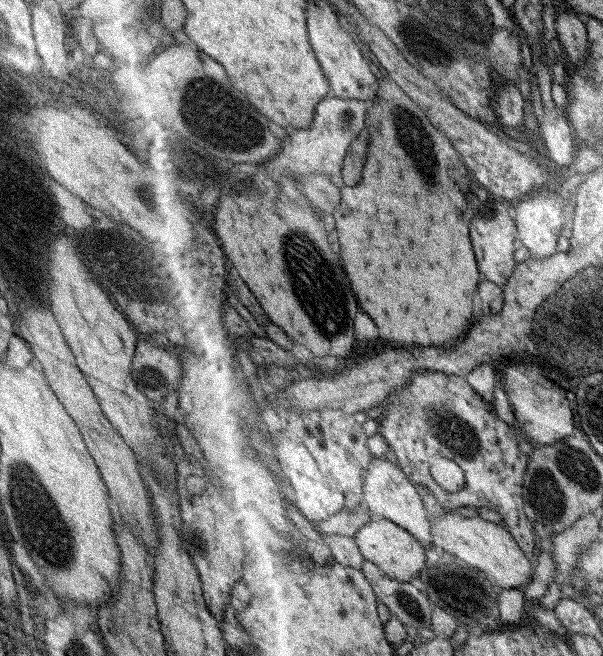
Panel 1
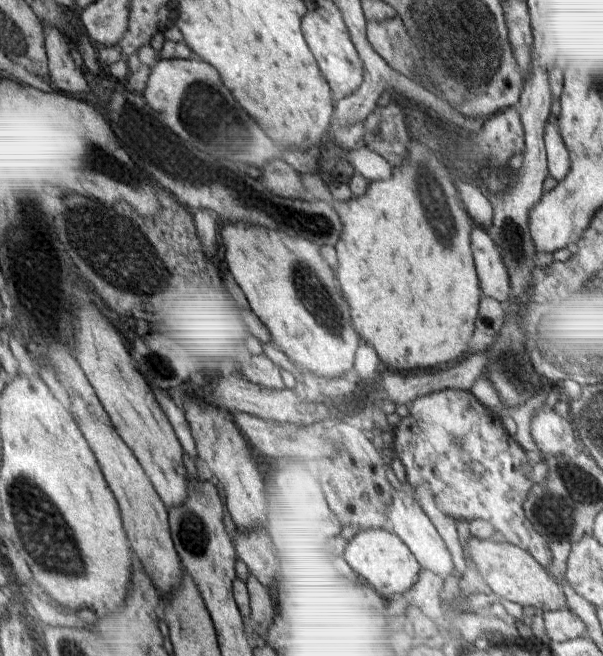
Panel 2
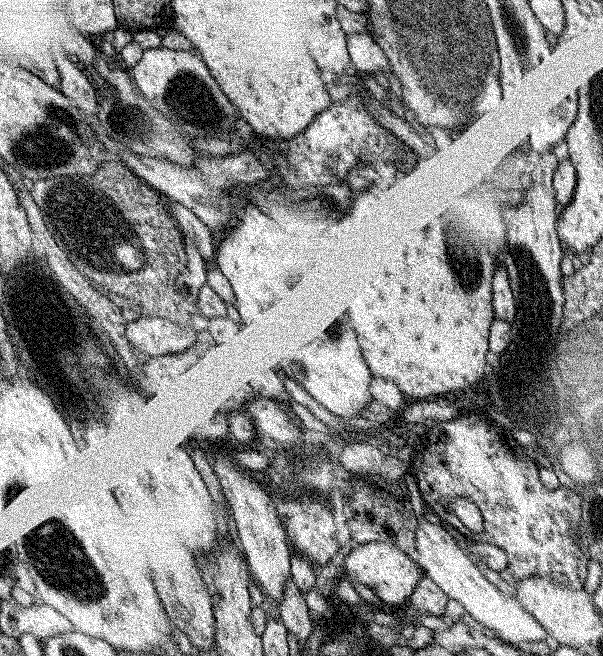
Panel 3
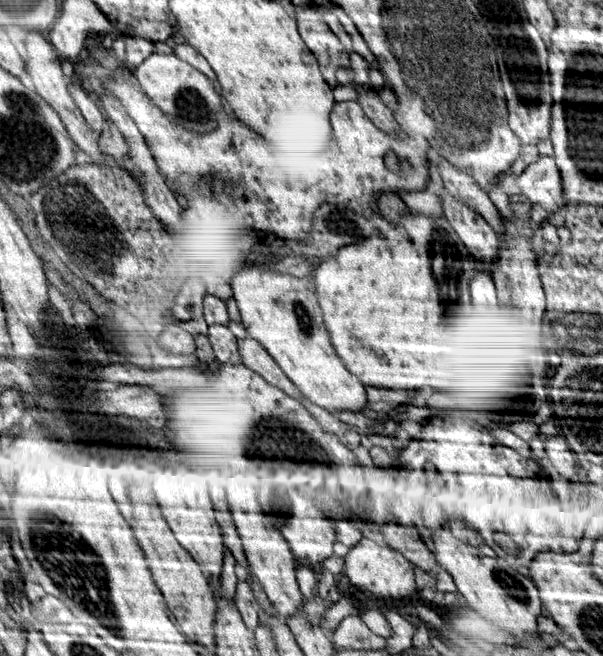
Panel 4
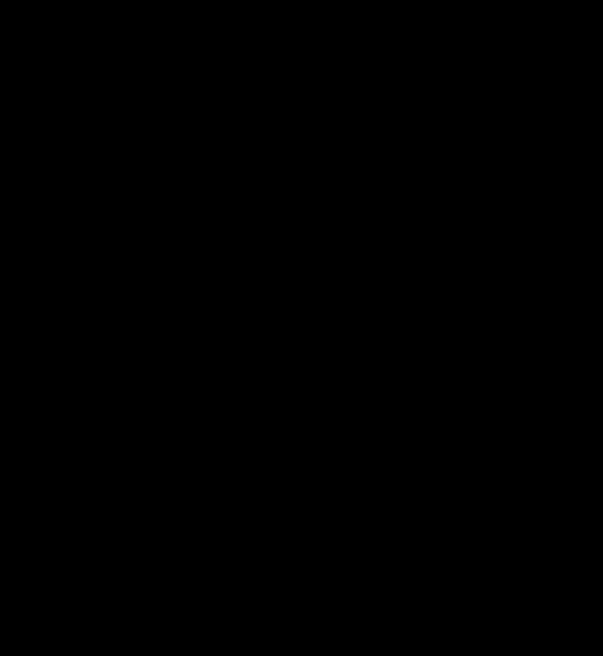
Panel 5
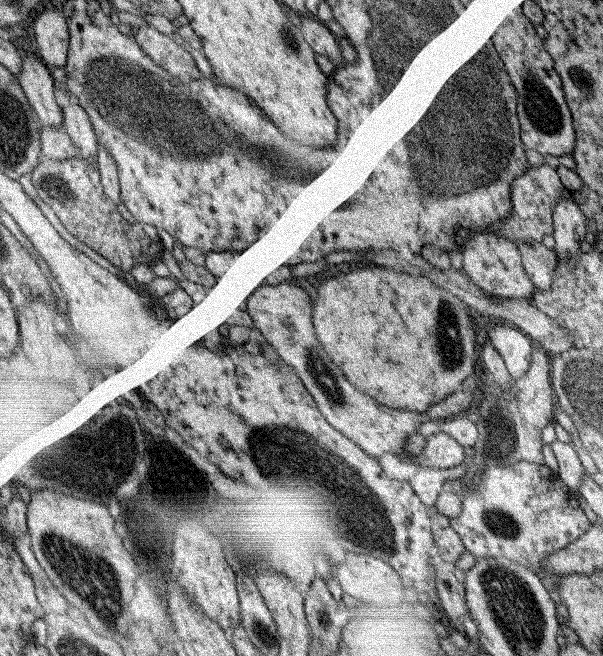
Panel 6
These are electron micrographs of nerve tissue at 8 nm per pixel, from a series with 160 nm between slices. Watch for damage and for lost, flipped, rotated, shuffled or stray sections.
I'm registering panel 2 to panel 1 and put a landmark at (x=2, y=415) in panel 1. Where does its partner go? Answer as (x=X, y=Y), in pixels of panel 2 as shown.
(x=0, y=405)

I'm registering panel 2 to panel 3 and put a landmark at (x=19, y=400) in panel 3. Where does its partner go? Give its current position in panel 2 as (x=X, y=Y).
(x=35, y=420)

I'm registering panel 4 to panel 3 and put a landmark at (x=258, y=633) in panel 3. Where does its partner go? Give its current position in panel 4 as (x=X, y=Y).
(x=249, y=612)

